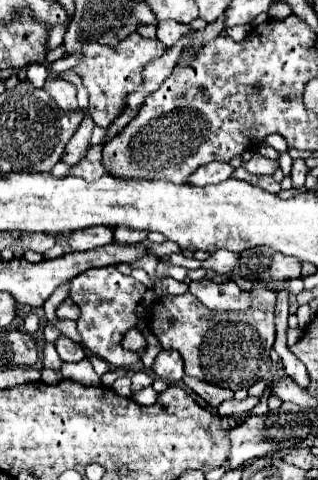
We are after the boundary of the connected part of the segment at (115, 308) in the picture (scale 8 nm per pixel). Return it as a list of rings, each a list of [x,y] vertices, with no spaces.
[[[98,267],[92,271],[84,271],[70,281],[70,299],[80,307],[78,333],[82,335],[84,347],[96,357],[104,359],[114,367],[130,367],[140,361],[138,353],[126,351],[122,347],[124,335],[136,327],[138,315],[136,307],[142,301],[146,287],[134,277],[122,275],[116,267]]]

